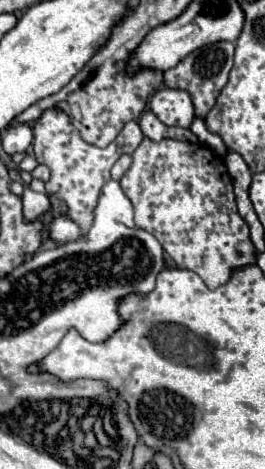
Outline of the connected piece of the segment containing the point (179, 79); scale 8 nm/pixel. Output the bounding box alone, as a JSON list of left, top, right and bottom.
[164,42,234,118]

